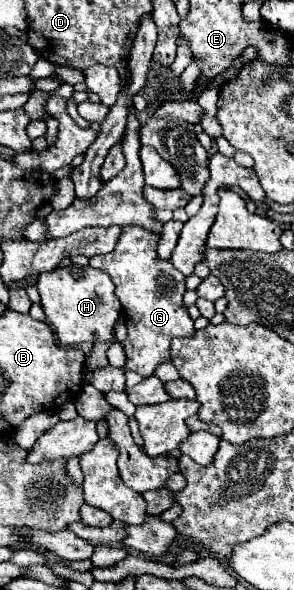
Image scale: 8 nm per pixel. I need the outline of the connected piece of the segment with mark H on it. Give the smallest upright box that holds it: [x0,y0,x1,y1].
[35,264,121,346]

